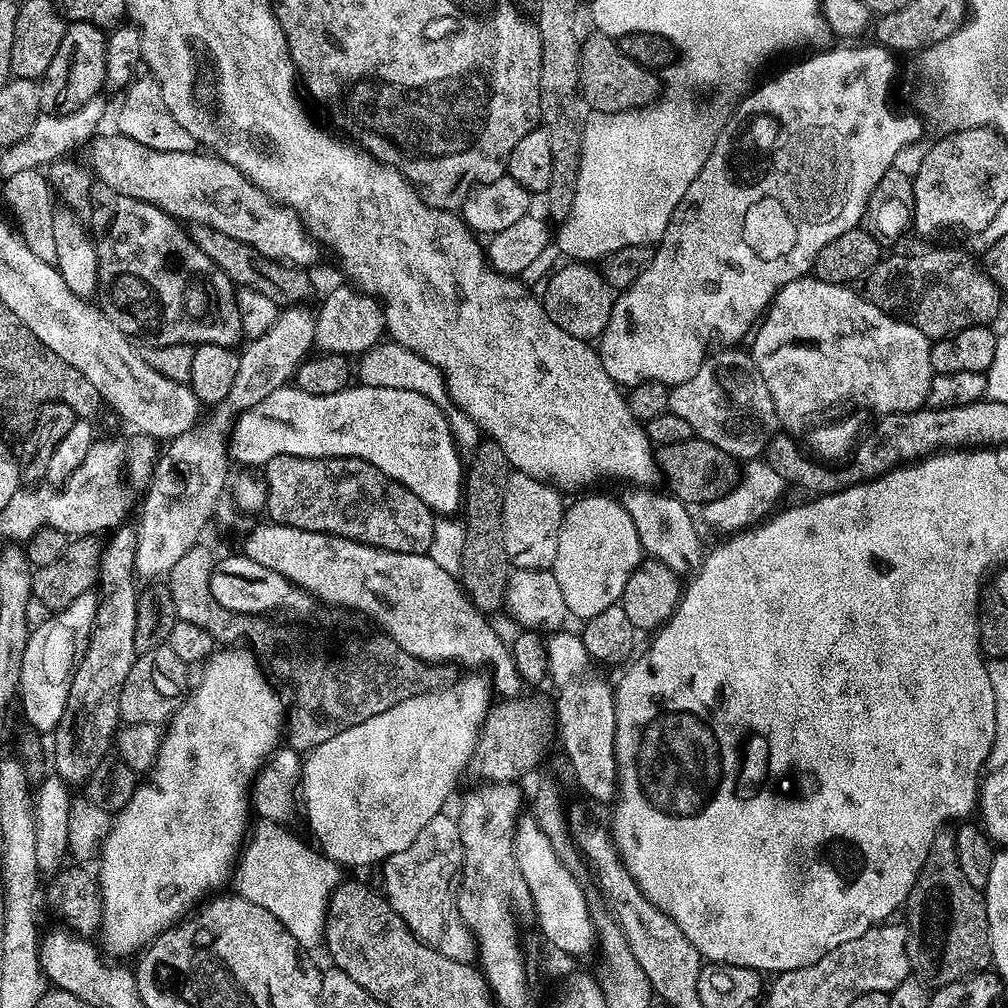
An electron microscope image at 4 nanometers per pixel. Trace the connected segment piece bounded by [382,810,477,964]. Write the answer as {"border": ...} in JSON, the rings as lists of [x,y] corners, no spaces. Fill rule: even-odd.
{"border":[[[441,810],[437,816],[430,818],[422,830],[418,830],[418,836],[406,846],[404,850],[383,861],[384,888],[383,895],[388,905],[406,922],[406,926],[424,944],[429,944],[438,954],[446,954],[446,958],[454,958],[454,962],[472,964],[476,943],[472,939],[469,925],[465,924],[464,918],[456,912],[454,889],[457,887],[460,870],[463,866],[462,843],[459,838],[458,826],[455,819],[447,811]]]}

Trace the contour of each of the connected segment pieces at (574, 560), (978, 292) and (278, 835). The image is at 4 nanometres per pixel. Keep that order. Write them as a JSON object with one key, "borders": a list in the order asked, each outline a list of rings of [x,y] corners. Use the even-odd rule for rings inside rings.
{"borders":[[[[580,496],[569,508],[567,505],[563,509],[550,571],[558,582],[562,602],[566,602],[569,613],[573,617],[587,618],[597,616],[613,599],[608,589],[612,584],[612,575],[619,568],[631,569],[641,556],[640,535],[619,499]]],[[[932,248],[913,256],[888,256],[876,261],[863,277],[863,295],[889,316],[906,320],[929,338],[949,336],[976,324],[987,325],[1000,308],[1001,289],[968,252]]],[[[257,823],[250,832],[250,839],[243,845],[238,857],[238,867],[234,872],[234,884],[238,887],[239,895],[246,897],[250,902],[258,902],[262,910],[270,910],[286,930],[290,930],[293,938],[300,943],[301,948],[321,947],[324,944],[324,927],[328,917],[328,900],[338,883],[337,867],[315,847],[307,848],[302,841],[291,836],[287,827],[279,823]]]]}

